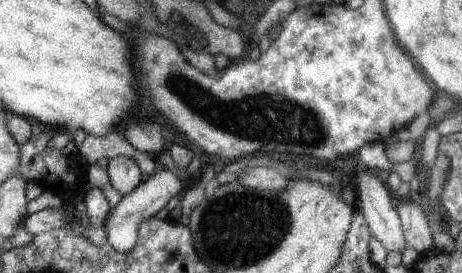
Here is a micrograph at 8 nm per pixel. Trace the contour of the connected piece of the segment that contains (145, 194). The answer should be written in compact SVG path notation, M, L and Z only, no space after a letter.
M159 167L155 174L147 178L145 182L141 182L133 192L124 194L121 202L115 208L111 208L111 211L109 210L110 217L104 222L108 244L121 254L131 252L139 238L139 226L143 224L143 220L153 218L161 208L165 208L173 196L182 196L183 188L185 188L185 181L179 180L175 172Z

